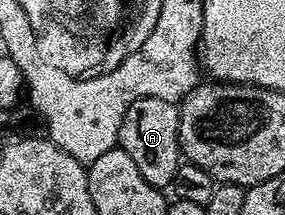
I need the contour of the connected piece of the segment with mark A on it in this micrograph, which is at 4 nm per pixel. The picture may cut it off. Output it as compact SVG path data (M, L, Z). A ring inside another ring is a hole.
M157 98L138 100L123 116L117 137L120 149L125 150L131 160L135 160L139 172L143 172L143 180L155 187L168 187L183 161L179 140L180 119L181 111L174 103Z

